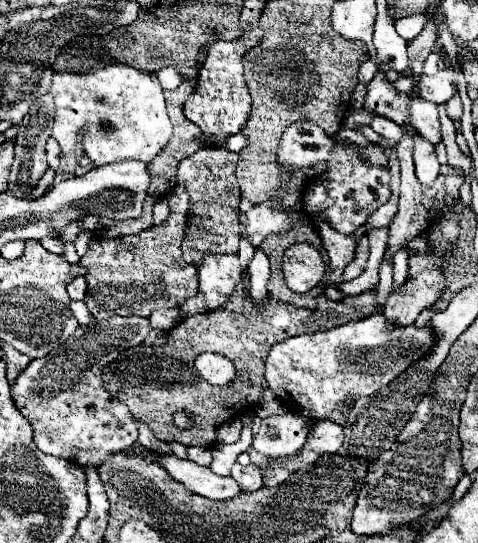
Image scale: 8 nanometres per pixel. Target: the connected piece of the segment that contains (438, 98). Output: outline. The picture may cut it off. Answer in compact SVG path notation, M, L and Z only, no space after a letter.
M453 67L447 71L437 71L435 75L423 75L419 81L419 97L431 99L433 103L447 103L457 95L457 79L453 77Z

